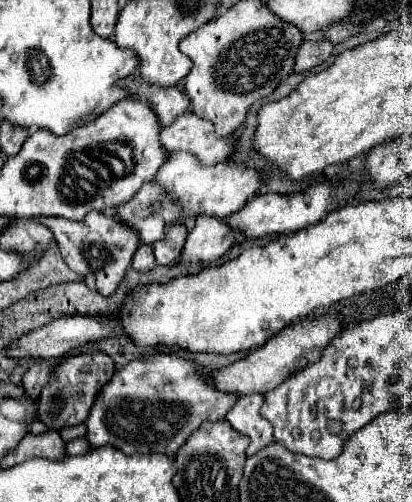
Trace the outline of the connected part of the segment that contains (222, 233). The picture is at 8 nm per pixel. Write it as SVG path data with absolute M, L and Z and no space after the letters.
M201 216L195 220L195 228L189 230L185 248L179 262L191 264L213 264L217 262L233 244L237 234L229 230L221 218Z

